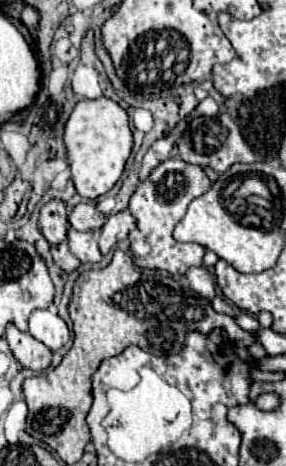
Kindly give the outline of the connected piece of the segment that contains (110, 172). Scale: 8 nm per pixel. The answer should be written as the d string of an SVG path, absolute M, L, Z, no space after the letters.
M104 96L98 100L80 100L66 122L64 144L68 150L72 182L78 194L84 198L98 198L106 194L122 176L134 144L126 110Z

